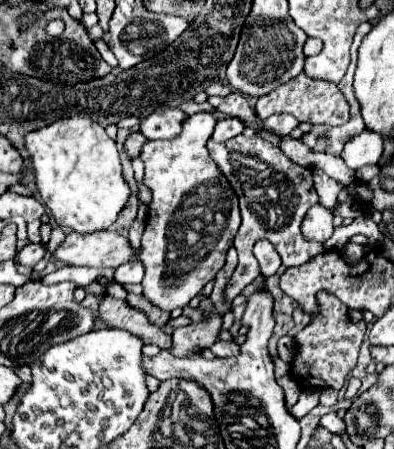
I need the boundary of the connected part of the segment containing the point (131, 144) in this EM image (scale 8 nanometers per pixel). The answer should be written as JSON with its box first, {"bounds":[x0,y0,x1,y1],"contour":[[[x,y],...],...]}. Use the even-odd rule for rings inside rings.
{"bounds":[126,133,146,159],"contour":[[[132,133],[132,135],[126,139],[126,151],[128,151],[130,159],[134,159],[134,157],[140,155],[140,149],[142,149],[144,143],[146,143],[146,137],[142,137],[142,133]]]}

